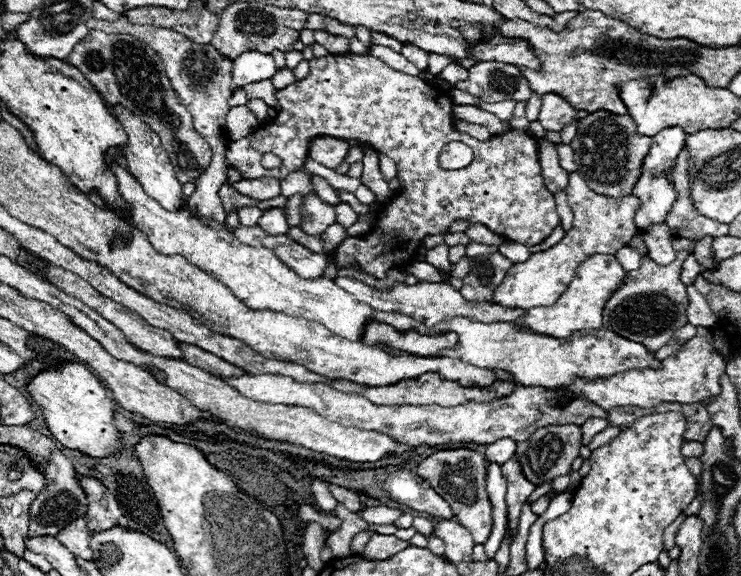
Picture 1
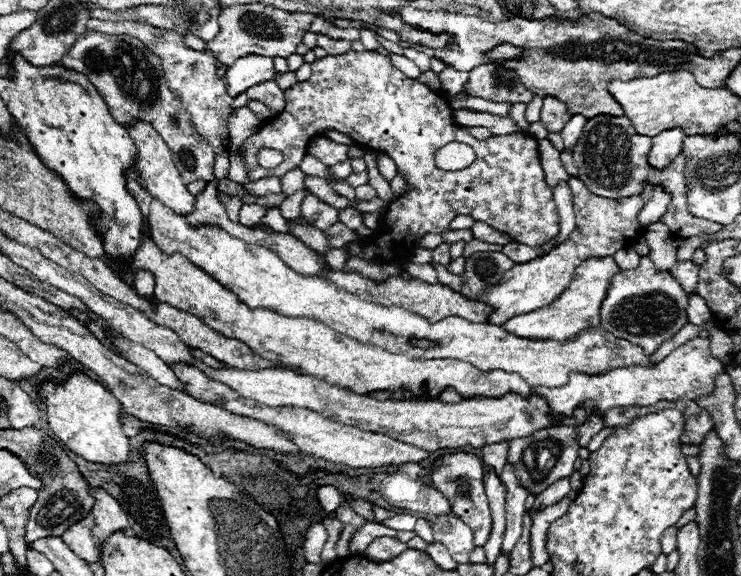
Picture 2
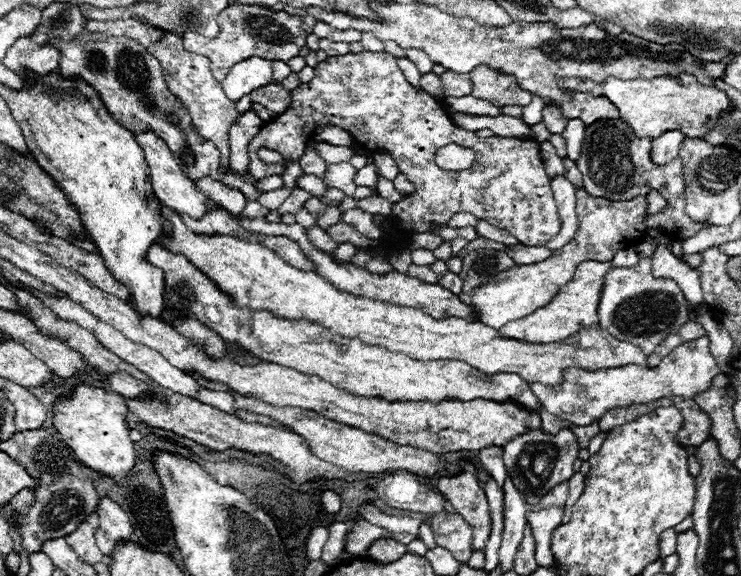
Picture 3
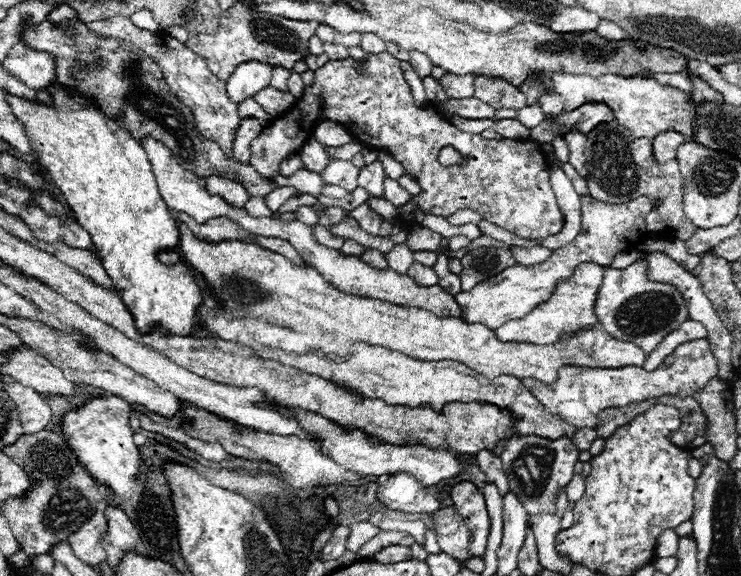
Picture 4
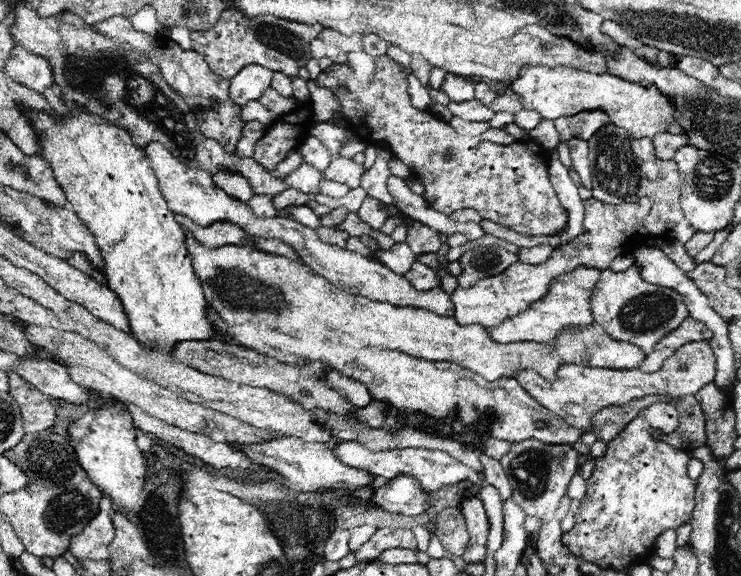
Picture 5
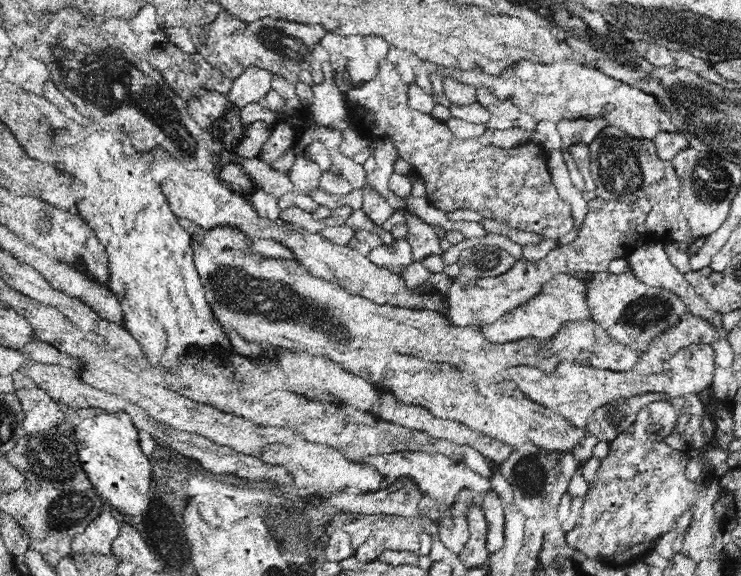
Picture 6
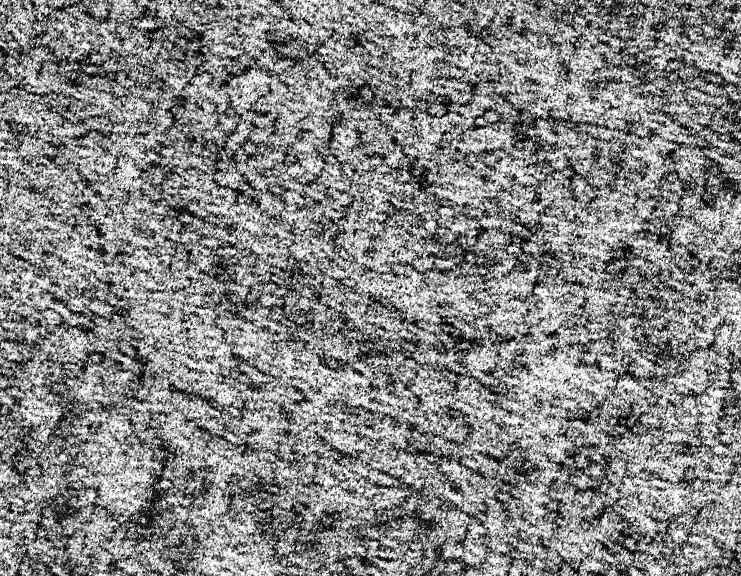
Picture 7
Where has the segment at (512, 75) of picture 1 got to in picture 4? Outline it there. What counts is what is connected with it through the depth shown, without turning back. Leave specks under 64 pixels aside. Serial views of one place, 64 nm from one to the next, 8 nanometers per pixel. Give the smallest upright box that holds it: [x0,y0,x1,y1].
[474,76,526,108]

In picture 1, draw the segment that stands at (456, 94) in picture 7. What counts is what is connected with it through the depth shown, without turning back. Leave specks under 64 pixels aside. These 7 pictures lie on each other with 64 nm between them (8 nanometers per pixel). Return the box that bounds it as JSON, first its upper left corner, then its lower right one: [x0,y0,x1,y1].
[440,62,468,84]

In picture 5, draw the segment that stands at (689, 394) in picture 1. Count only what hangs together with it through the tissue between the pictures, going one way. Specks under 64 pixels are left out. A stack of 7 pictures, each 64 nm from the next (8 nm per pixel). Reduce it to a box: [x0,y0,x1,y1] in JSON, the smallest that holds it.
[516,342,716,430]

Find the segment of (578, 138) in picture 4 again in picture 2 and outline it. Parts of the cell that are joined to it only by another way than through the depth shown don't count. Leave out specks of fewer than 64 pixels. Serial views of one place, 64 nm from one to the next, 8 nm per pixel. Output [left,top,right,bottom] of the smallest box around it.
[560,116,580,150]

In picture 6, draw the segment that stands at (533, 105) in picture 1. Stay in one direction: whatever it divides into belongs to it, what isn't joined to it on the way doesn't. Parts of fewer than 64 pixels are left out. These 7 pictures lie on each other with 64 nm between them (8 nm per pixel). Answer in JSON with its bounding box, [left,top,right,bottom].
[516,112,538,132]

